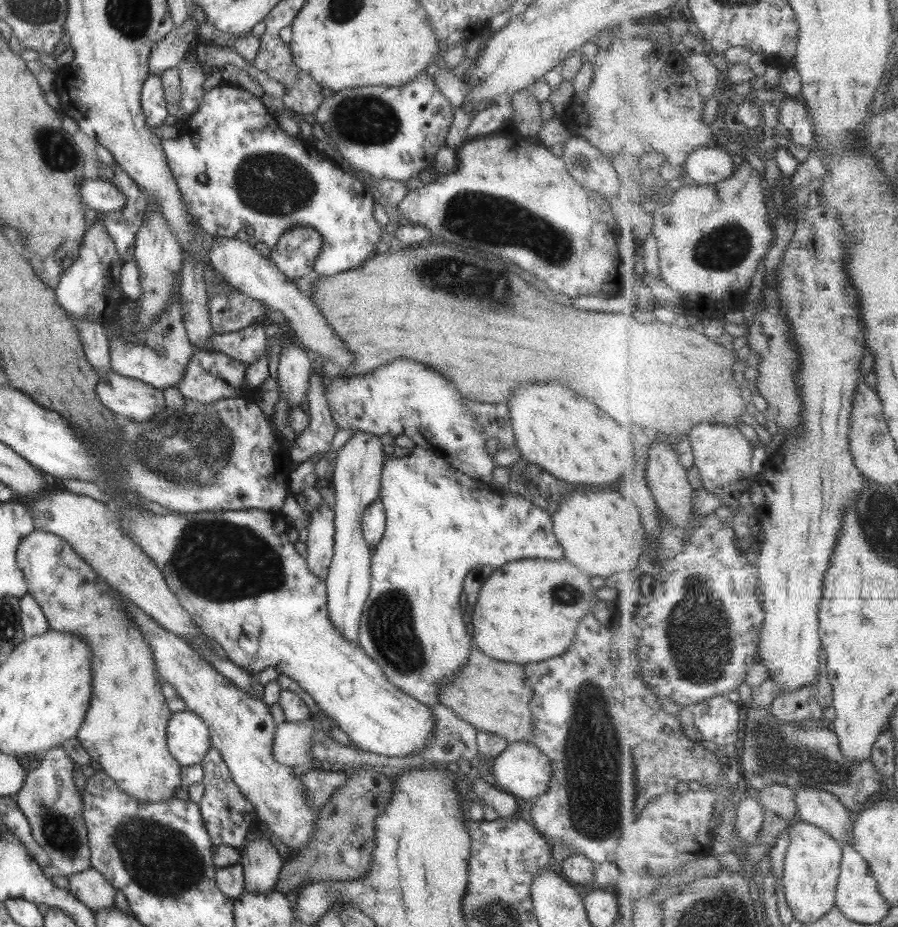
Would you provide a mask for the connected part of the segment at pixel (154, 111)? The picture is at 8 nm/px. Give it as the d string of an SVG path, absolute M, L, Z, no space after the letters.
M148 75L140 91L140 107L145 117L145 126L152 131L167 119L164 97L159 75Z

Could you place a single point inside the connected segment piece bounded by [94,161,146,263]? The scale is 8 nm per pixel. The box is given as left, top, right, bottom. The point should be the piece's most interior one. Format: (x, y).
(121, 226)

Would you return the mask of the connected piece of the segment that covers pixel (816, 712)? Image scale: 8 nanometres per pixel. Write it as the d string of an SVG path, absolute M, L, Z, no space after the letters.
M818 675L817 681L813 683L813 685L807 685L803 688L798 688L797 690L789 690L785 691L780 694L771 704L772 714L774 716L778 716L781 720L791 720L798 722L800 720L809 720L809 718L823 718L823 708L819 706L819 702L817 702L817 682L818 682Z

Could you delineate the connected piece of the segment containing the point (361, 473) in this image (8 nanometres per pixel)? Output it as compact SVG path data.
M355 432L332 455L334 468L331 475L334 493L334 546L326 584L327 615L332 625L348 642L358 645L358 624L370 585L369 562L371 548L365 543L360 530L360 520L366 506L378 500L381 469L384 457L377 435Z

